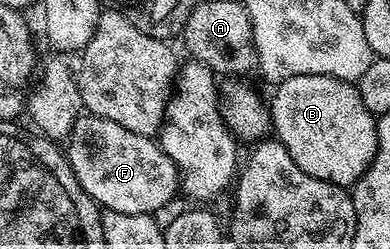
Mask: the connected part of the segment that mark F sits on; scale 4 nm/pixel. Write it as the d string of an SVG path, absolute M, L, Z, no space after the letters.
M87 114L79 119L66 141L65 155L67 161L71 163L77 182L83 187L83 192L89 194L100 209L108 212L138 216L154 214L159 207L174 201L181 188L179 167L152 137L133 134L133 130L125 130L125 126L117 126L117 122L109 122L109 118Z

